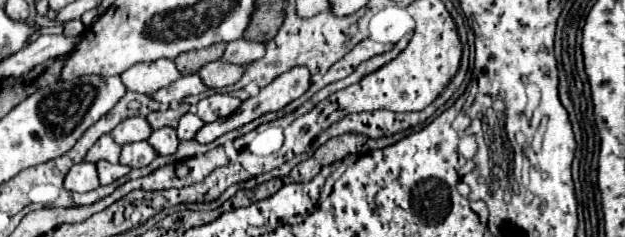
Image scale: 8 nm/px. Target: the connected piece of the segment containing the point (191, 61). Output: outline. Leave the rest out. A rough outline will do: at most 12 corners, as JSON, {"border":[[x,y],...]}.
{"border":[[225,43],[187,51],[173,63],[181,75],[197,73],[205,63],[221,59]]}

